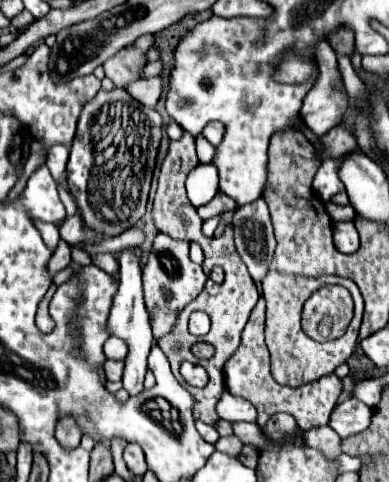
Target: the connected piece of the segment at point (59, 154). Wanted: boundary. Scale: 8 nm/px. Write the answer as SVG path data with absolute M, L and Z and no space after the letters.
M51 146L49 148L49 154L47 154L47 166L49 166L49 170L51 170L51 174L53 174L53 178L57 180L57 182L61 182L63 186L67 184L65 182L65 164L67 164L67 156L69 156L69 148L67 146Z

